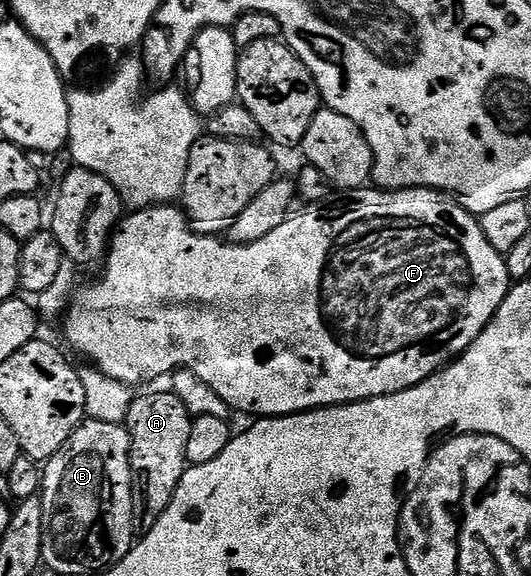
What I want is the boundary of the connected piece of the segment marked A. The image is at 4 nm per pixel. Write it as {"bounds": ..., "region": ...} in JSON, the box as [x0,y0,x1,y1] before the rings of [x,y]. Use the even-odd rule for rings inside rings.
{"bounds":[125,389,193,533],"region":[[[171,389],[155,391],[152,395],[136,394],[125,420],[131,434],[131,488],[133,489],[133,517],[135,530],[150,533],[159,518],[167,514],[169,501],[175,499],[177,485],[189,466],[187,446],[193,416],[185,402]]]}

